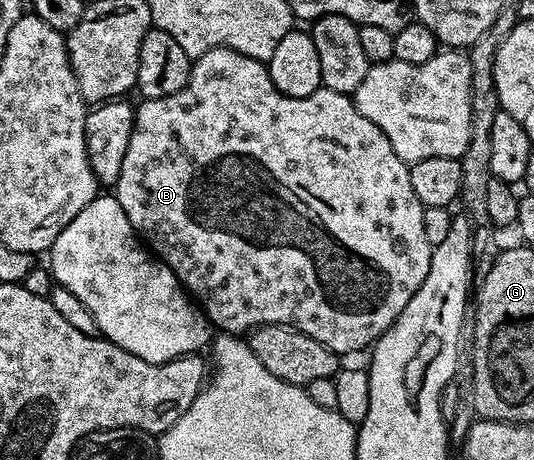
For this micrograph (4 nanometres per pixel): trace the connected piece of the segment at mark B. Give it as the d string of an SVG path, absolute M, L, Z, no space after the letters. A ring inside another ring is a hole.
M219 47L190 64L187 83L175 91L175 95L150 97L140 103L142 105L138 104L133 114L131 141L127 143L127 155L123 155L123 171L119 171L115 196L119 207L127 211L127 219L131 219L133 232L167 267L171 267L173 274L204 309L210 325L222 333L234 335L248 334L260 325L292 325L311 335L311 339L319 339L319 343L338 355L368 350L393 326L407 303L411 303L411 295L415 295L423 279L427 279L433 246L427 243L427 234L423 231L425 206L411 188L409 165L395 155L391 139L357 110L350 94L322 87L306 97L288 97L271 83L266 62Z

